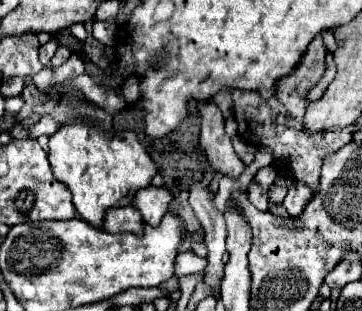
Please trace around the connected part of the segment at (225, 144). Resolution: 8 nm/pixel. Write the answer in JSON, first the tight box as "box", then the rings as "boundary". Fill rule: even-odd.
{"box":[198,102,244,178],"boundary":[[[214,102],[198,104],[202,116],[202,134],[200,144],[208,156],[208,162],[214,172],[238,178],[244,170],[242,160],[236,156],[230,138],[224,132],[224,118]]]}

